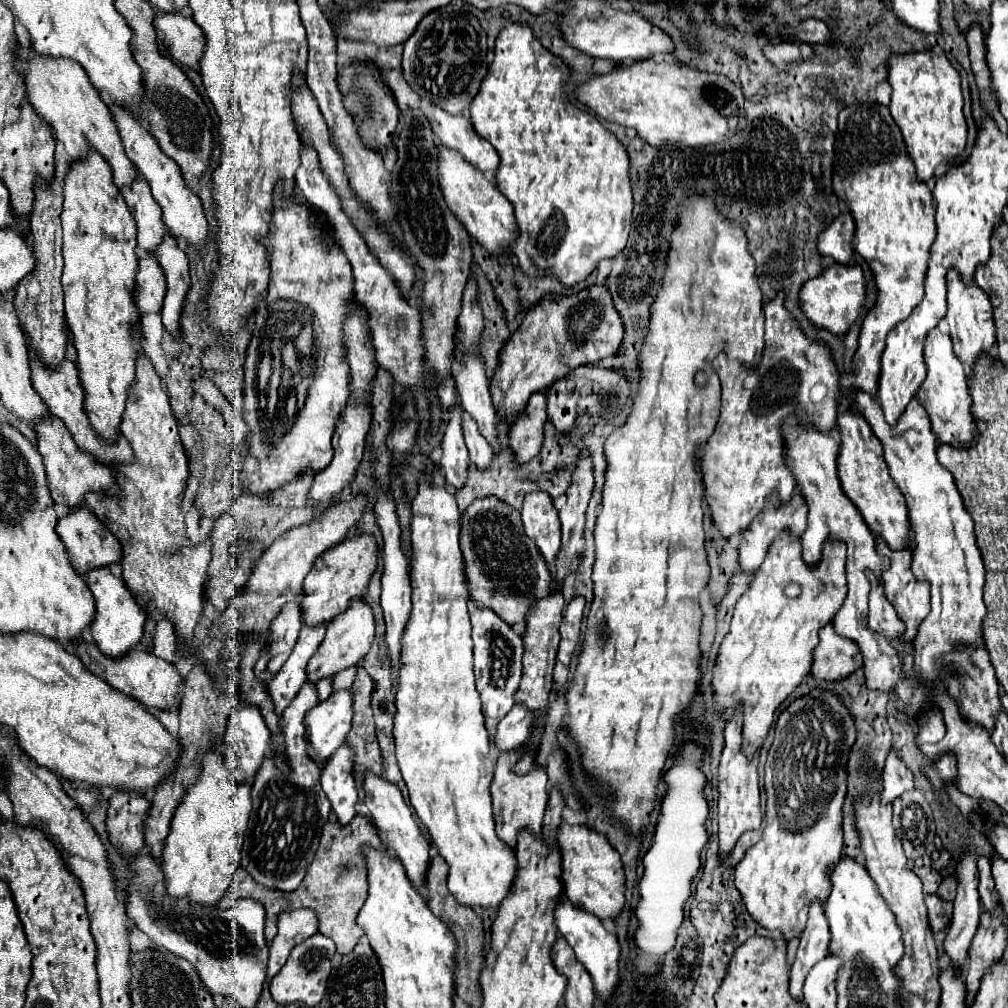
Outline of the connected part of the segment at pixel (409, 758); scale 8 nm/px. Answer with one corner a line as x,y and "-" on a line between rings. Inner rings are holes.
432,463
432,467
432,483
422,481
412,501
410,529
414,559
410,575
408,561
400,547
394,499
388,493
376,503
378,525
384,535
382,609
386,619
386,645
392,683
398,683
398,711
394,717
396,759
410,793
410,803
426,825
438,855
450,867
448,889
460,905
484,911
498,909
512,893
518,859
516,851
496,835
490,793
494,765
490,761
490,741
480,697
474,687
470,617
466,609
468,589
464,585
464,561
458,545
460,511
438,463

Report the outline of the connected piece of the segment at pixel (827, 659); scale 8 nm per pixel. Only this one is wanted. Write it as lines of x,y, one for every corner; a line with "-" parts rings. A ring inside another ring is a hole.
828,623
820,629
820,643
814,649
812,673
820,679
840,679
862,667
862,651
852,639
846,639
834,631

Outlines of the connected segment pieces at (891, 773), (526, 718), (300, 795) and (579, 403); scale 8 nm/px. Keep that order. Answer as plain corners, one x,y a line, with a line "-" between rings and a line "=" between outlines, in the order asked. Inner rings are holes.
890,751
886,765
884,765
884,773
882,773
882,803
888,805
892,803
896,797
900,797
902,793
906,793
908,789
914,789
914,777
912,771
898,759
898,755
894,751
=
516,703
510,713
498,723
498,737
496,747
498,749
512,749
526,741
530,741
534,733
534,719
536,715
522,703
=
306,681
282,713
282,731
286,737
284,755
292,773
280,773
270,753
252,783
252,813
244,835
240,865
260,885
280,891
294,891
302,883
318,849
322,827
330,817
330,801
320,785
320,767
306,753
304,717
318,703
316,683
=
582,365
572,373
568,373
566,377
562,377
562,381
556,381
554,385
550,385
548,389
550,421
562,433
568,431
582,415
602,417
602,419
618,417
630,401
632,401
632,387
628,377
620,369

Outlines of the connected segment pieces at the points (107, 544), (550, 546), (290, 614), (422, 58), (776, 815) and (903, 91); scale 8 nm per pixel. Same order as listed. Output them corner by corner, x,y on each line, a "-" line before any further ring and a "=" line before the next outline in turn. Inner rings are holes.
86,507
74,509
74,511
70,511
70,515
62,517
58,521
58,525
56,525
56,533
60,535
62,543
66,545
66,551
68,551
72,567
80,575
86,575
86,573
90,573
92,569
98,569
98,567
110,567
114,563
120,563
120,559
122,559
122,545
120,545
120,541
=
534,491
524,497
522,505
524,531
538,545
542,557
552,563
560,549
558,511
546,491
=
302,595
290,603
286,603
280,611
280,615
272,621
270,633
272,633
272,647
270,647
270,661
268,671
278,673
288,655
292,653
292,647
298,639
298,631
302,627
302,609
300,609
=
450,3
424,15
416,31
404,41
404,79
422,99
442,107
444,111
452,115
468,113
468,107
488,73
486,51
486,31
478,17
462,5
=
814,687
780,713
764,777
768,825
762,839
736,865
736,889
748,913
762,927
780,929
786,941
804,931
790,969
790,993
796,997
802,997
802,985
812,965
828,955
830,929
822,903
830,895
830,869
842,859
846,763
854,741
854,717
834,691
=
920,51
920,53
902,55
902,57
890,57
888,81
892,85
892,101
890,101
892,117
902,131
908,155
916,165
918,179
928,181
930,177
934,177
934,171
940,163
954,163
956,159
960,159
960,155
966,149
966,121
962,113
964,101
960,91
960,75
944,53

